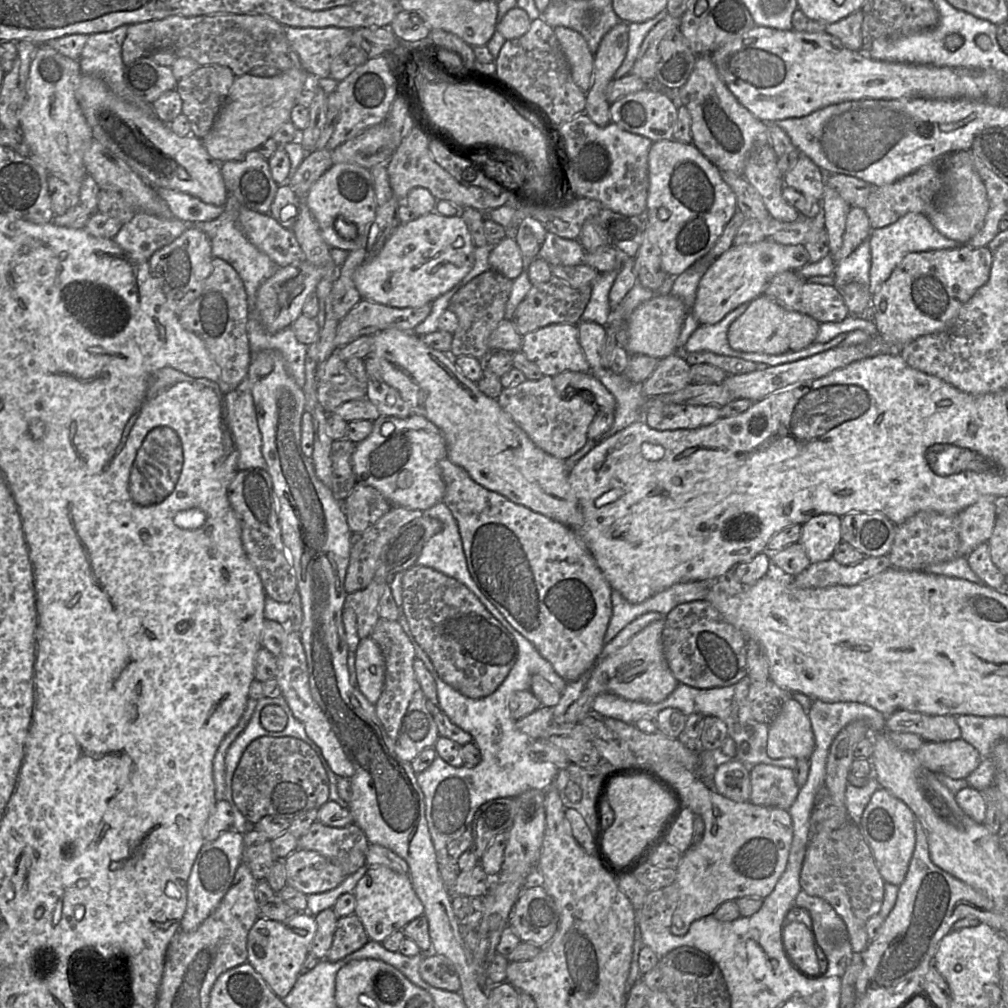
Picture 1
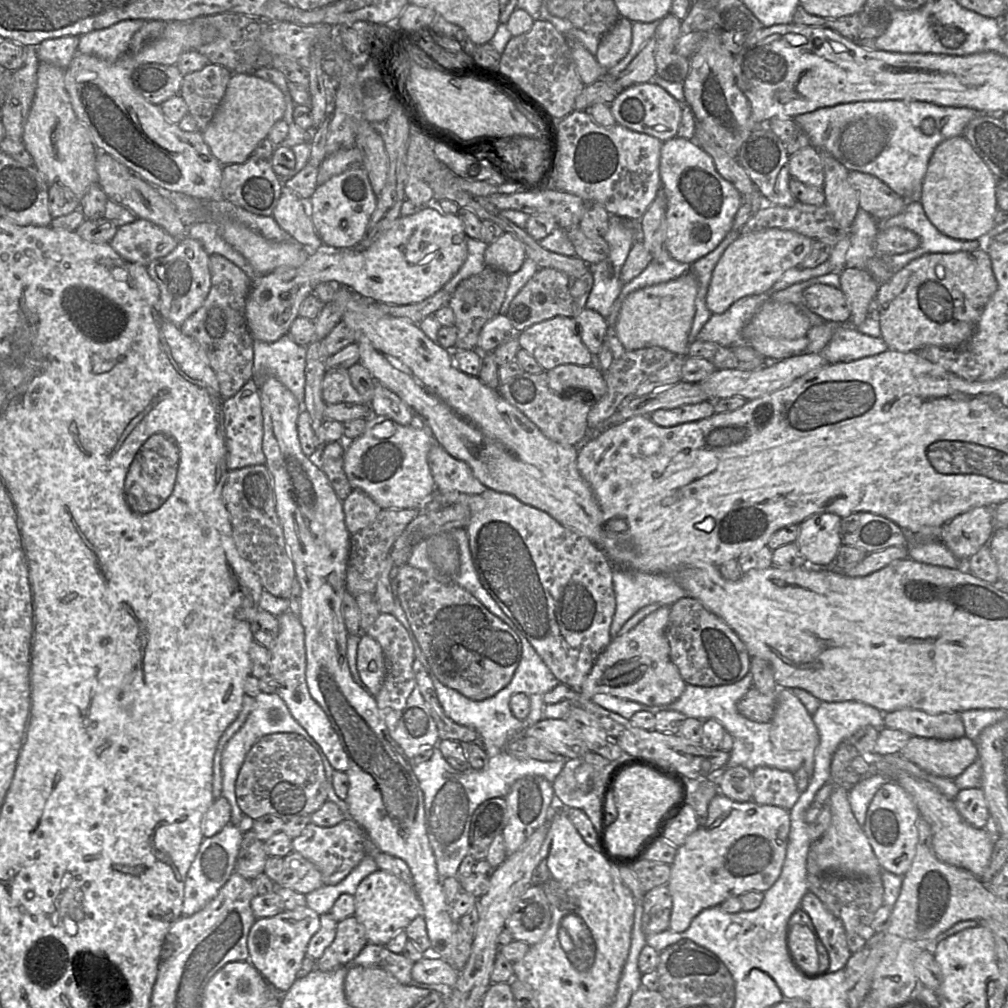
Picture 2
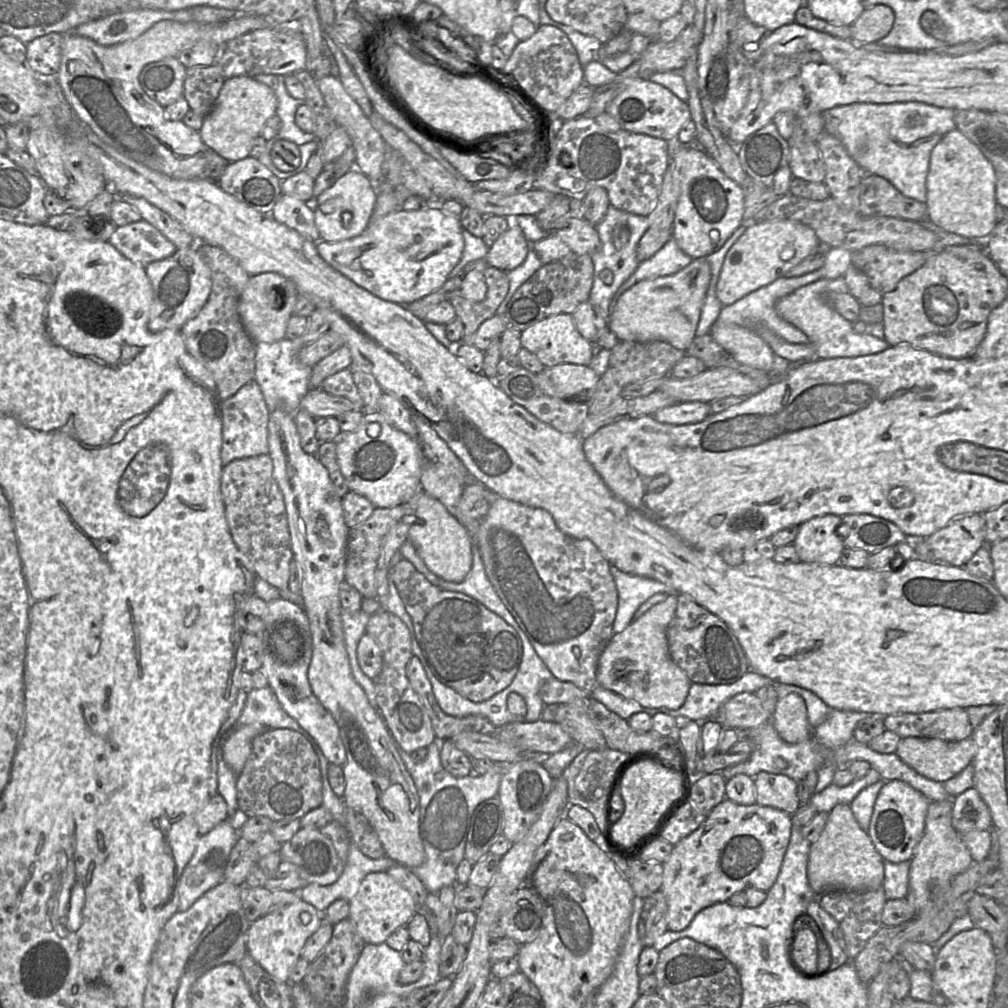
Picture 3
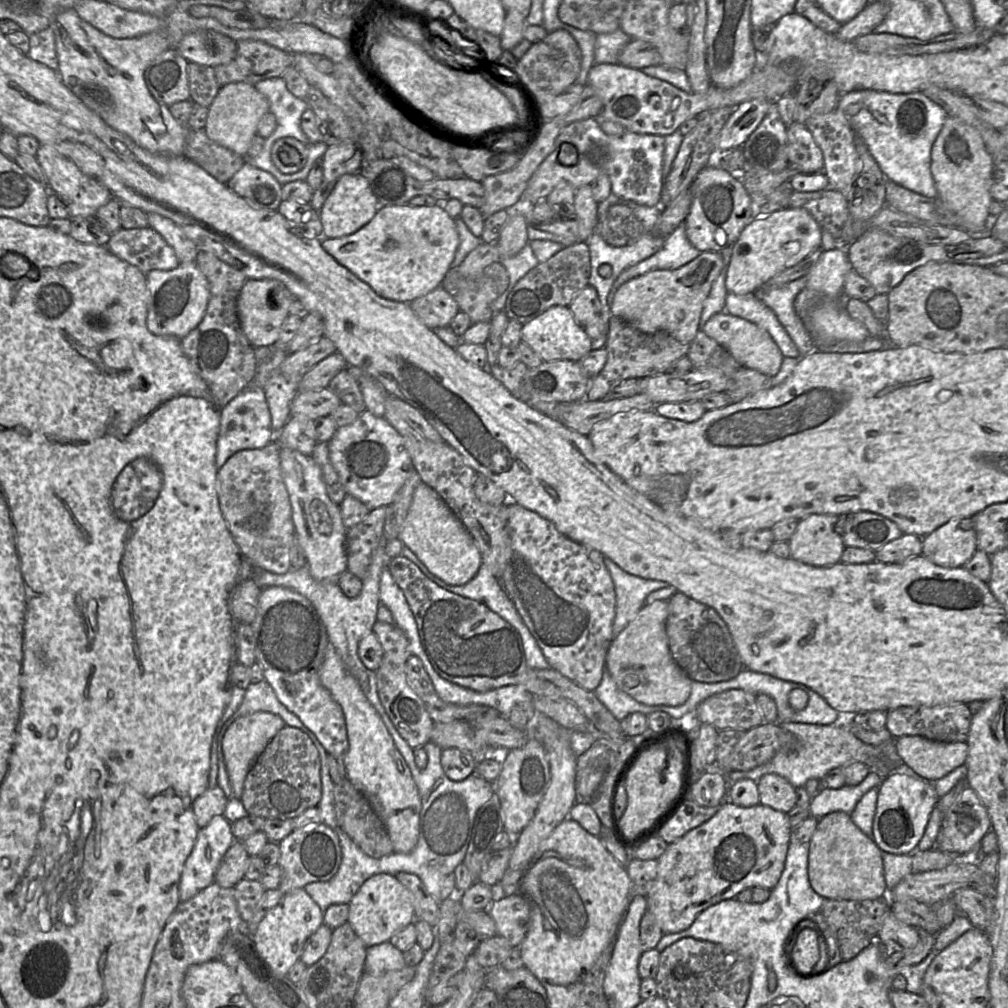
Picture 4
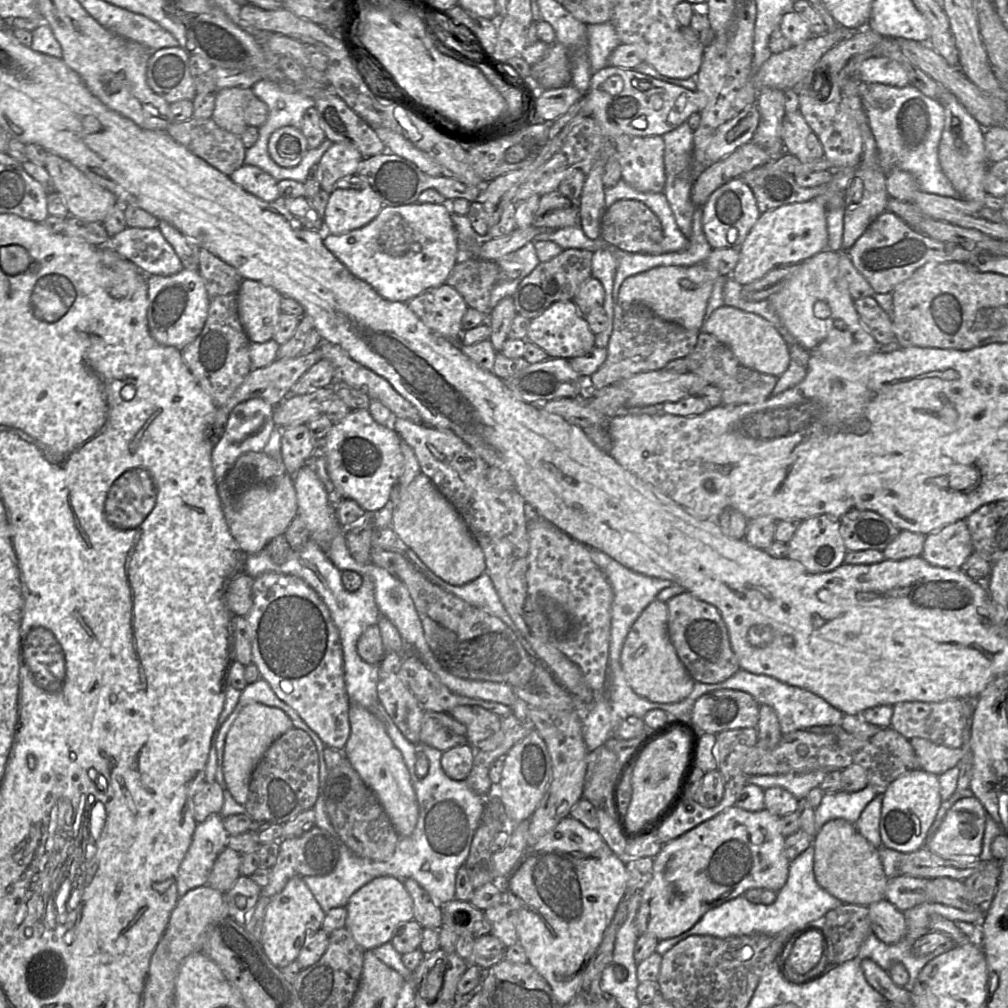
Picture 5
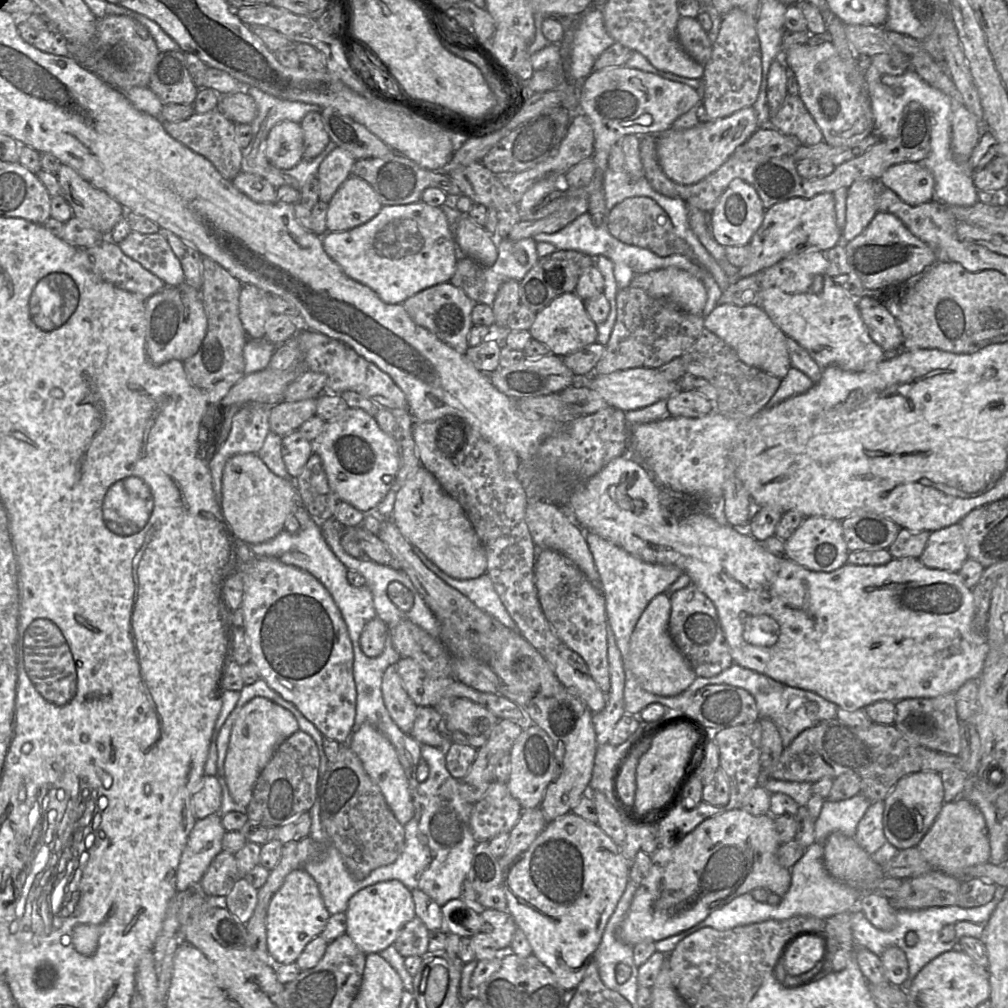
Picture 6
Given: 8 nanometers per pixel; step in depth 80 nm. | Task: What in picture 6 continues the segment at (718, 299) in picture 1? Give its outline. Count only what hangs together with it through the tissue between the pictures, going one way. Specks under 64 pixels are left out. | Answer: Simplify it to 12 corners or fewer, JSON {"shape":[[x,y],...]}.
{"shape":[[834,193],[766,210],[739,277],[842,243]]}

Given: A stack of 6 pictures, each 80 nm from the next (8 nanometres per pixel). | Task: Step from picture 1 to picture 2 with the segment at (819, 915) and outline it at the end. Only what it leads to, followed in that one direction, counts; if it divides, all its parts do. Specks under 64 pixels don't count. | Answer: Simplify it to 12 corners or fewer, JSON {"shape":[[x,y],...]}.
{"shape":[[813,893],[800,908],[829,955],[825,973],[844,969],[852,953],[842,921]]}

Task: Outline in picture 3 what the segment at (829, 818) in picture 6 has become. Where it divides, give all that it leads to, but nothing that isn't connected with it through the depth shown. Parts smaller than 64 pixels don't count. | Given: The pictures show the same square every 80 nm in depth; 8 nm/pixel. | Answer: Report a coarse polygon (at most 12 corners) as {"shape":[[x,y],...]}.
{"shape":[[873,768],[847,786],[831,783],[810,799],[817,813],[848,804],[881,778]]}

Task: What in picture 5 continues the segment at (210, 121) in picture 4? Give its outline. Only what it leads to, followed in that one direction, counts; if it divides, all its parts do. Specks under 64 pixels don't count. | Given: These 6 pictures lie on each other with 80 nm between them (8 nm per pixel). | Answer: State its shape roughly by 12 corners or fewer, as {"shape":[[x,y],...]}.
{"shape":[[251,88],[217,91],[212,120],[241,136]]}

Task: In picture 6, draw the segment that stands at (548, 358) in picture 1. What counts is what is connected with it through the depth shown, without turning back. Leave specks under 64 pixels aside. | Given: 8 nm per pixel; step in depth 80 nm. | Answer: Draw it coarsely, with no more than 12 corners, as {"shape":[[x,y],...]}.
{"shape":[[575,292],[536,313],[531,337],[564,357],[597,340]]}

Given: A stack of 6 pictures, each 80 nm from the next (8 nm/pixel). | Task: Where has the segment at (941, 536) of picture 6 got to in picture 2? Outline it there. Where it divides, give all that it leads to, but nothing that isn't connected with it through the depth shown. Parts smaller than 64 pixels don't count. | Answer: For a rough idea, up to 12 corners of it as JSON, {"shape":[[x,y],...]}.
{"shape":[[992,507],[942,526],[941,543],[968,560],[994,533]]}

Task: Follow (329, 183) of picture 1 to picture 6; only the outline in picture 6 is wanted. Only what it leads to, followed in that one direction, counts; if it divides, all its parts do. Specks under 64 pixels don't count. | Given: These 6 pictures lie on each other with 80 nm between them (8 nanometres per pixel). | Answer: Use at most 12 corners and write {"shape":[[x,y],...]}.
{"shape":[[351,175],[328,203],[328,232],[348,231],[383,207]]}

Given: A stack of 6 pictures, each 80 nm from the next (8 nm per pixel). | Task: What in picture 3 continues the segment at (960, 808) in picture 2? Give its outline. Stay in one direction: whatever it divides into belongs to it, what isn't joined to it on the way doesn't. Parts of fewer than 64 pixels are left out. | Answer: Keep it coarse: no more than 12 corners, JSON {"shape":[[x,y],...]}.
{"shape":[[974,787],[951,798],[959,835],[989,831],[989,808]]}

